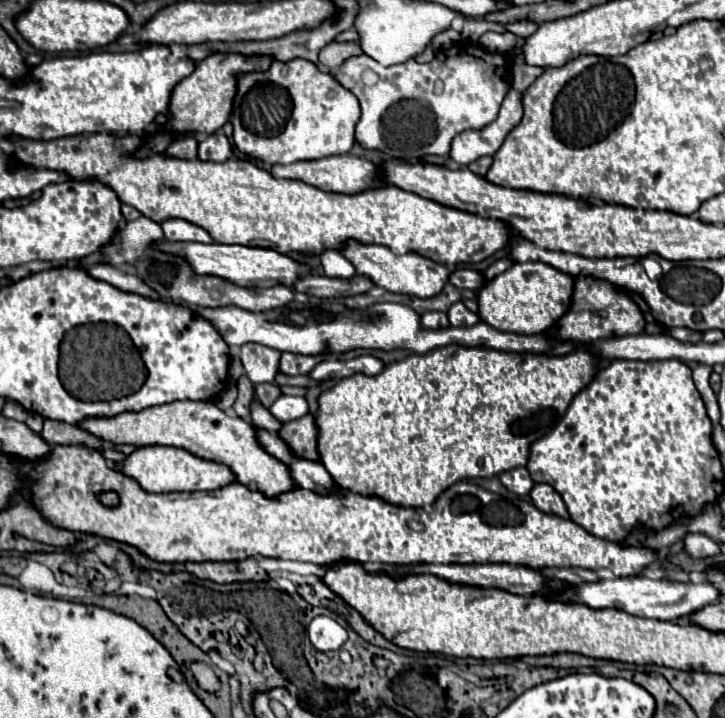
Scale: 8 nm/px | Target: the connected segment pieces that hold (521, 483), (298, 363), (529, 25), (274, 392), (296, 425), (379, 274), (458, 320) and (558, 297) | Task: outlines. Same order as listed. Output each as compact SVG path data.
M514 467L510 471L504 471L500 475L500 481L508 491L512 491L516 495L528 495L532 485L534 485L534 481L532 481L526 467Z
M282 353L280 359L280 371L286 375L306 375L314 369L316 363L320 363L322 357L312 355L296 355L296 353Z
M528 19L528 21L516 21L516 23L512 23L512 25L506 25L506 29L508 31L512 31L512 33L516 33L518 37L530 37L536 29L538 29L538 23L534 21L534 19Z
M274 383L259 384L255 387L255 390L257 398L267 409L282 394Z
M304 415L300 419L284 423L280 437L290 445L290 449L304 459L318 461L318 427L316 427L316 417L314 415Z
M346 241L342 245L340 253L356 267L360 275L368 275L378 287L394 293L406 293L416 297L434 297L442 291L444 283L448 281L450 269L442 263L430 261L428 257L422 257L418 253L394 253L392 249L386 249L386 245L362 245L360 241Z
M456 301L450 309L448 309L448 319L452 327L470 327L478 321L478 315L472 313L462 301Z
M542 261L514 263L504 273L496 275L492 281L486 281L478 291L480 317L498 331L512 331L534 335L546 329L552 329L554 323L568 311L570 297L574 289L574 277L546 265Z

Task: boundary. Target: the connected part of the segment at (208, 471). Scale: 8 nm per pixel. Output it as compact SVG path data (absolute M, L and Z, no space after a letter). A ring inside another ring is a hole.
M140 447L128 459L118 465L118 469L130 477L134 477L142 489L150 493L170 493L170 491L214 491L234 483L234 473L226 469L226 465L218 461L202 461L202 457L194 457L194 453L186 453L186 449L178 447Z

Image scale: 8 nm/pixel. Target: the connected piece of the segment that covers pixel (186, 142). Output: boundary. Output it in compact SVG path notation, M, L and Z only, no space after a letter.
M182 137L182 139L174 139L168 149L164 151L164 155L168 157L178 157L178 159L194 159L196 157L196 147L198 147L198 139L196 137Z

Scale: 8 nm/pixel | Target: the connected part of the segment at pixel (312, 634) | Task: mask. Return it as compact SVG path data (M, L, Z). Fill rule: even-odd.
M318 615L314 617L314 621L310 621L308 625L308 637L313 647L319 651L336 651L342 647L342 643L348 639L346 629L342 625L338 625L334 619Z

